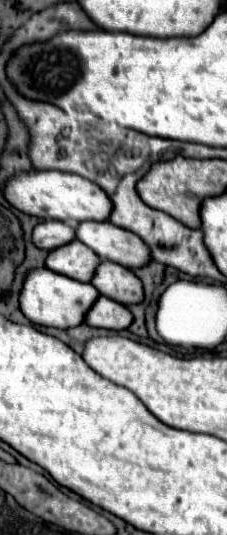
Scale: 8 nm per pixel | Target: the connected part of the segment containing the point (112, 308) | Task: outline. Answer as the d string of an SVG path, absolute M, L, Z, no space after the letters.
M100 296L92 308L86 312L84 322L96 328L106 328L106 330L124 330L132 322L132 314L128 308L120 302L114 302L106 296Z

